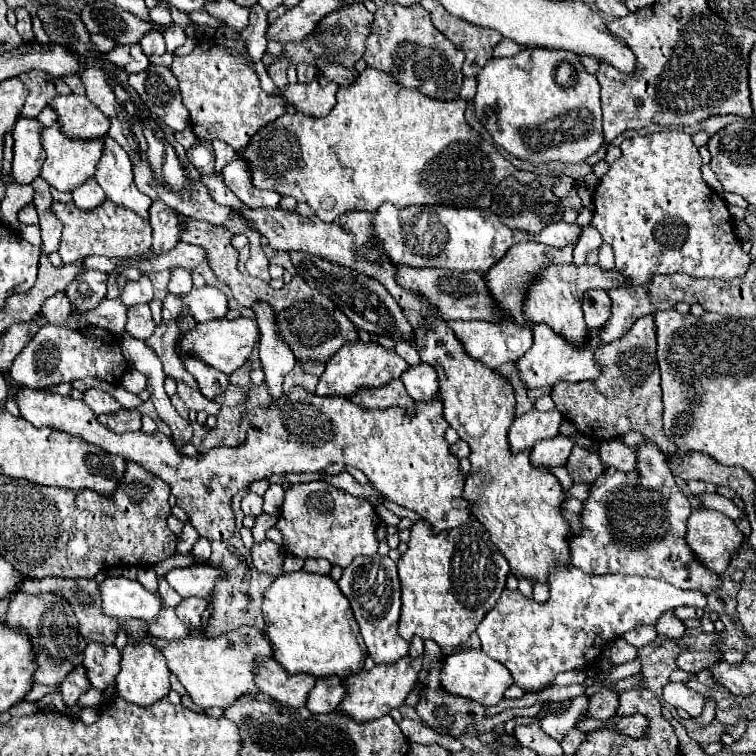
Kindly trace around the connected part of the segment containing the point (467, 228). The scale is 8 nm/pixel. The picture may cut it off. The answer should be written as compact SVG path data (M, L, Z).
M382 203L374 213L372 227L382 247L394 261L402 261L404 265L418 265L418 267L440 267L440 269L486 273L514 245L514 233L506 225L502 225L502 221L490 209L454 209L454 207L438 207L438 205L398 209L390 203Z

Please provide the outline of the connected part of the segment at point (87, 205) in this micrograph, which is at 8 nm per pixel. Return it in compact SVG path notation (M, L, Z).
M90 177L90 179L86 179L80 187L76 187L76 189L72 191L72 197L74 197L76 207L80 207L80 209L94 209L94 207L98 207L102 201L106 201L106 195L104 195L102 187L98 185L96 177Z

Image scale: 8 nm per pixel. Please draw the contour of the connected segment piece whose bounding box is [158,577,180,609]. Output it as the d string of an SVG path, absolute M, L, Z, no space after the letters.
M158 579L160 583L160 595L162 595L162 609L168 609L168 607L176 607L180 603L180 597L178 593L174 593L174 589L170 589L170 585L166 585L166 579Z

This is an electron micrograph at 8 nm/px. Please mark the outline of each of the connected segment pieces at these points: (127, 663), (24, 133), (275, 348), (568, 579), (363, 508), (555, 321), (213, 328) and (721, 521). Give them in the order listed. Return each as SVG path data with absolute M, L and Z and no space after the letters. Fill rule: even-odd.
M128 641L120 661L120 673L116 675L116 689L124 701L140 707L150 707L168 695L170 671L166 669L166 659L154 649L154 645L150 645L150 641L146 641L146 645L130 645Z
M18 119L12 129L12 137L14 137L12 177L20 185L30 185L38 177L38 169L42 167L42 157L46 157L40 147L40 135L42 135L42 125L36 119Z
M254 305L254 313L258 317L258 325L262 331L260 361L262 361L262 371L264 371L264 383L268 385L268 391L272 395L272 403L276 403L284 395L282 383L284 383L286 373L294 369L296 359L290 347L278 337L272 309L268 305Z
M556 567L550 573L550 601L538 605L534 599L526 599L520 591L508 591L500 595L494 609L478 625L478 637L482 641L482 651L492 659L500 661L512 673L514 683L526 691L542 691L554 681L558 673L570 669L586 669L600 657L606 641L622 637L626 631L634 629L638 623L654 625L660 613L676 609L680 605L704 607L706 599L700 601L702 593L690 593L676 589L670 583L652 579L652 577L630 577L630 575L588 575L574 567Z
M324 481L290 485L284 491L284 505L276 521L276 529L282 533L282 547L286 553L300 559L324 557L340 567L350 565L356 555L376 553L378 525L380 519L370 501L354 497Z
M550 265L548 269L544 269L540 273L540 279L530 287L526 305L524 305L524 317L526 321L534 323L534 325L548 325L550 329L554 329L560 337L564 337L568 343L572 343L574 347L584 347L586 339L590 335L590 329L584 323L584 315L582 315L582 297L586 293L586 289L592 287L622 287L622 277L618 277L618 271L610 271L604 273L598 265Z
M238 317L234 321L214 319L214 321L208 321L208 323L200 323L200 325L196 325L190 331L184 331L176 339L176 347L180 347L180 351L178 351L180 357L186 357L186 355L196 357L202 363L206 363L206 365L210 365L214 369L220 369L222 373L230 375L230 373L234 373L236 369L240 369L248 361L250 351L252 351L254 343L256 343L256 337L258 337L256 323L246 319L246 317Z
M694 509L688 517L686 545L694 557L710 571L724 573L730 557L740 549L744 533L736 523L714 511L714 509Z

